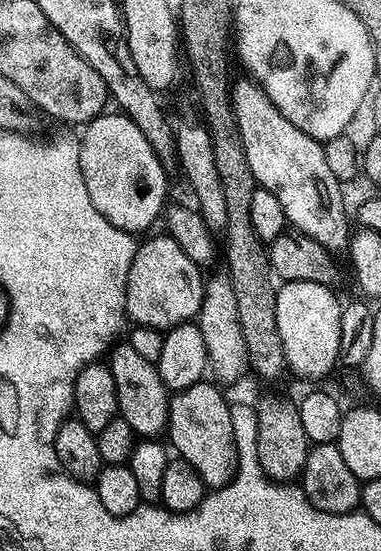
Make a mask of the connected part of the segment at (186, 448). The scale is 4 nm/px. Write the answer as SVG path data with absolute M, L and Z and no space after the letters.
M209 381L192 385L183 391L175 391L170 395L170 408L166 431L170 439L168 443L176 450L177 458L188 461L196 473L200 473L207 488L223 487L232 481L238 468L236 453L236 437L232 437L231 404L213 387Z

